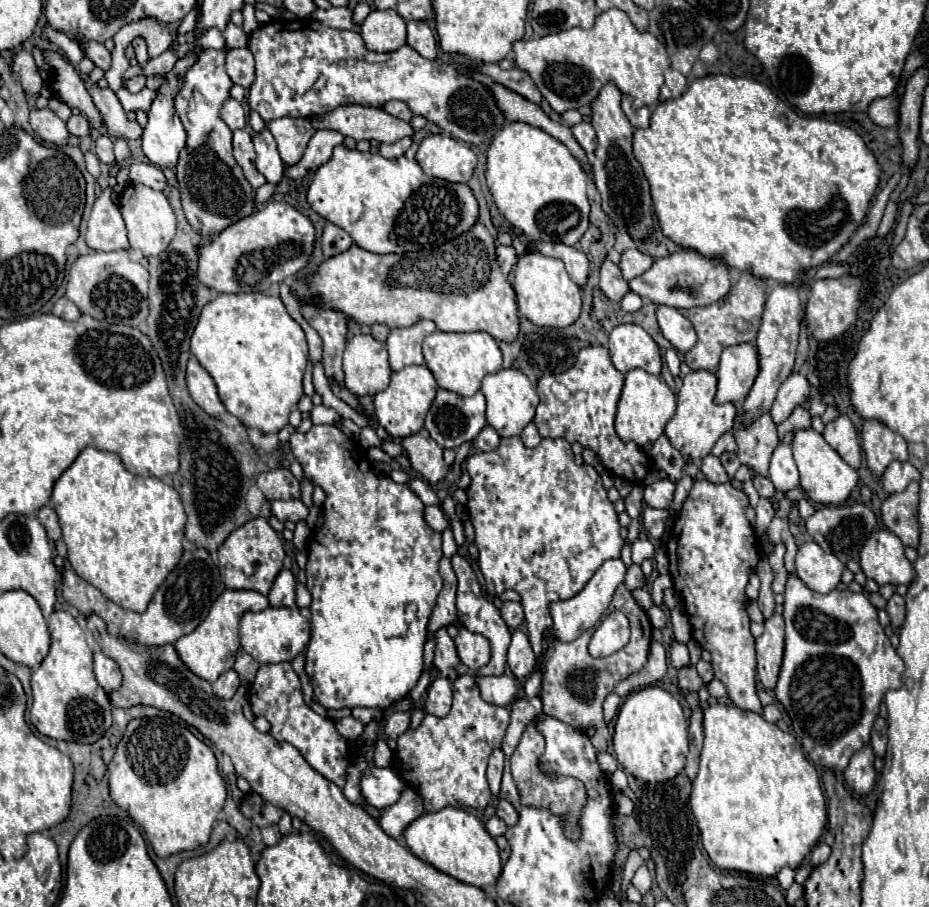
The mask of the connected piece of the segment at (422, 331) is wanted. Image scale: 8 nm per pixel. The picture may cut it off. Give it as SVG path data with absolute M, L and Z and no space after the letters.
M420 320L416 326L410 328L394 328L386 340L390 368L396 372L410 364L424 364L422 342L432 332L436 332L436 326L430 320Z

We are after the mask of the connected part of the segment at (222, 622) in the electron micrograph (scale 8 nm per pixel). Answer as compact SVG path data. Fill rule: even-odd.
M224 590L216 602L212 604L208 616L194 632L186 634L180 638L174 648L180 656L180 660L200 678L214 682L224 670L230 670L236 660L236 652L240 648L240 638L238 638L238 624L244 612L248 610L264 610L268 608L268 598L262 594L256 594L252 590Z

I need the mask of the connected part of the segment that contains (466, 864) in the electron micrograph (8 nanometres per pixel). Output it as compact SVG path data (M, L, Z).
M446 806L438 812L422 814L406 828L404 836L412 854L464 884L486 890L494 886L502 874L500 850L494 838L486 832L484 824L474 814L462 808Z

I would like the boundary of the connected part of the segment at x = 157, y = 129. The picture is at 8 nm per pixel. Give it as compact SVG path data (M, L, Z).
M198 50L192 56L188 56L184 60L178 60L176 66L166 74L164 84L158 88L156 100L152 102L152 108L148 112L148 124L146 124L144 134L142 134L142 150L144 150L146 158L152 164L160 166L160 168L176 168L178 154L186 146L186 130L184 130L184 126L182 126L182 122L180 122L180 118L178 118L178 114L174 110L174 102L172 100L176 96L176 90L182 86L184 70L188 70L188 66L192 66L192 62L196 60L196 54L198 54Z

